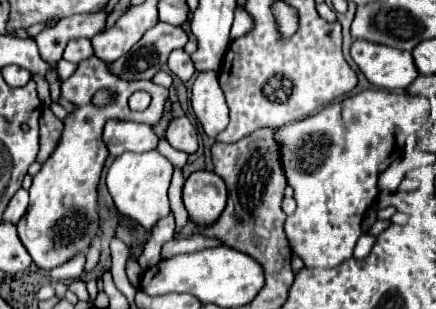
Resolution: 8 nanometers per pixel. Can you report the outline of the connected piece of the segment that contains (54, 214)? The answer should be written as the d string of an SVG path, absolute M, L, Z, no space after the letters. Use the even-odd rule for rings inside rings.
M91 56L79 62L75 74L61 84L61 96L69 102L75 102L77 110L65 118L65 130L61 134L59 146L43 164L43 168L33 176L27 214L17 222L17 232L23 246L31 254L33 262L43 270L51 270L73 258L77 252L85 252L97 232L97 184L105 158L109 156L101 140L105 122L109 118L121 118L153 126L163 114L163 104L169 94L167 88L157 86L151 80L123 82L115 78L115 74L111 74L109 66L109 62L105 64ZM99 88L113 90L117 94L115 102L105 108L93 106L91 98ZM135 90L147 90L151 94L151 104L143 112L133 112L127 106L127 98Z

